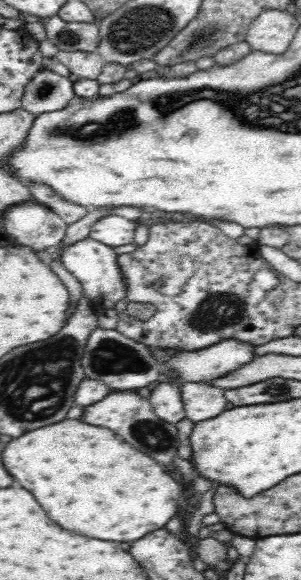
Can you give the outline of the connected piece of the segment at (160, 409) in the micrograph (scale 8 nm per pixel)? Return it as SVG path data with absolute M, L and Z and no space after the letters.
M160 383L152 393L150 393L150 403L154 407L154 413L168 421L168 423L178 423L186 418L185 409L182 407L182 397L180 389L170 383Z

